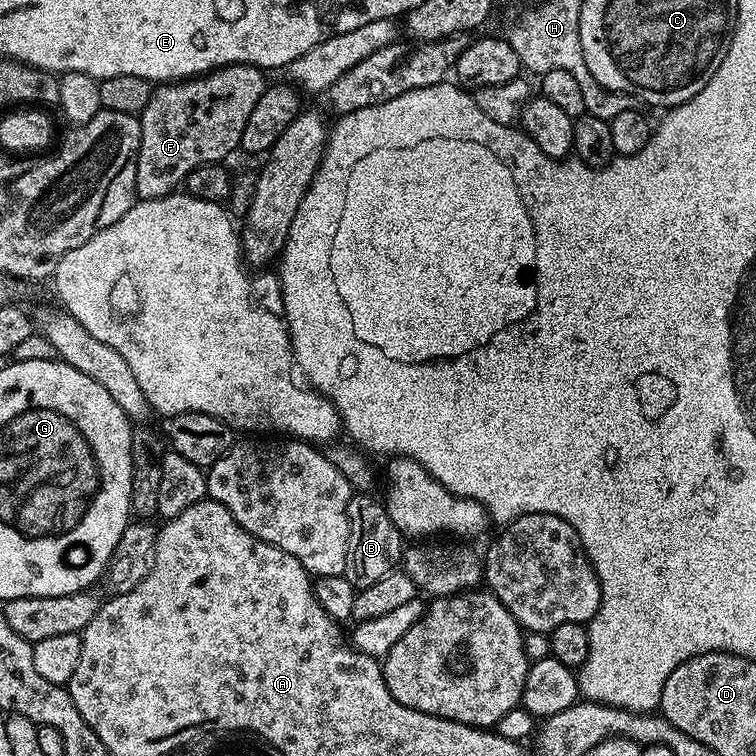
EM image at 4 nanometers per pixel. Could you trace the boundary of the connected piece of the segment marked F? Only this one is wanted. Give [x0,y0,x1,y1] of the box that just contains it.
[136,64,266,200]

